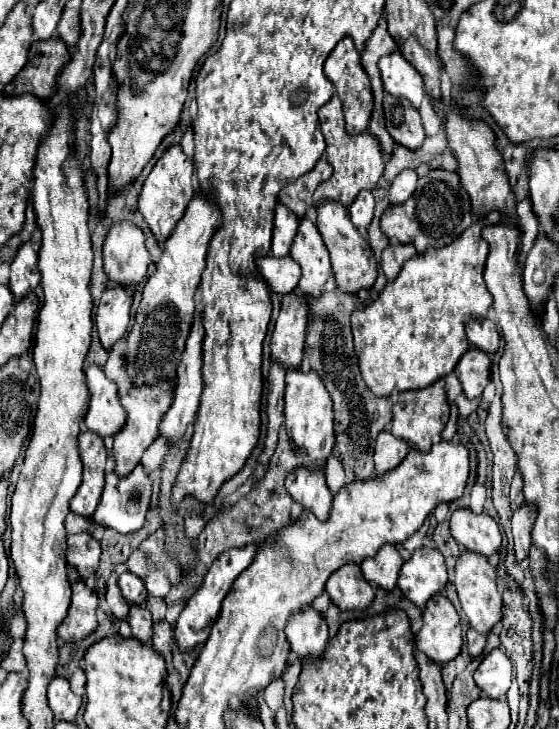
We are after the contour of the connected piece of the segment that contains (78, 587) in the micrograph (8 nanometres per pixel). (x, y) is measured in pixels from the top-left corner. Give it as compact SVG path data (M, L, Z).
M81 579L73 581L71 585L73 595L71 595L71 607L67 617L57 629L57 635L65 641L79 641L87 637L89 633L95 631L97 627L97 593L89 589Z

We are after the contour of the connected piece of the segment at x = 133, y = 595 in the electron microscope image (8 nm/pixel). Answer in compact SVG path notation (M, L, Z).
M123 573L123 575L119 575L119 587L121 587L121 591L123 591L123 597L133 605L133 603L137 603L137 605L141 605L141 603L145 603L145 599L147 599L147 589L145 589L145 583L137 577L137 575L133 575L133 573Z

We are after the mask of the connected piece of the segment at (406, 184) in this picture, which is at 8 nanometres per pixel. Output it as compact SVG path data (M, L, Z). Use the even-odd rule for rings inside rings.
M401 171L401 175L397 175L389 187L391 205L399 205L399 203L407 201L415 191L415 183L417 183L415 171Z

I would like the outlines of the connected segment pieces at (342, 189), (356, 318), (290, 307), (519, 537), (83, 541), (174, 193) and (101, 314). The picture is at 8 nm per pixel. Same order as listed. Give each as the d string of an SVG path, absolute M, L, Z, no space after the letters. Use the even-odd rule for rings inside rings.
M337 95L331 97L329 103L325 103L319 109L319 125L327 141L327 163L333 167L333 175L317 187L313 193L313 207L317 207L321 201L339 201L341 205L349 207L353 199L357 197L359 191L363 189L375 189L379 177L383 175L383 155L381 147L377 147L377 139L369 135L369 131L363 131L361 135L347 135L345 131L345 121L343 121L343 111L341 111L341 99Z
M473 223L451 245L443 249L429 247L425 253L419 253L413 259L409 259L401 269L399 277L393 283L387 283L387 287L381 291L379 299L373 305L353 313L351 329L359 369L367 387L375 395L389 397L393 389L397 391L423 389L435 383L437 379L443 379L455 369L457 361L469 348L465 323L471 319L483 319L483 315L487 317L487 311L491 307L491 297L483 278L487 253L489 245Z
M293 293L285 295L281 301L281 311L271 335L271 361L285 369L297 369L303 357L305 343L305 323L307 307L305 301Z
M523 503L519 509L515 509L511 517L513 525L513 539L515 539L515 557L525 559L529 555L531 547L531 531L537 517L537 507L531 503Z
M89 533L67 535L65 559L71 567L77 569L81 579L87 579L97 571L99 557L101 557L101 545Z
M173 145L165 151L165 155L155 163L153 171L143 183L143 189L139 193L139 211L143 213L155 241L161 245L167 241L171 231L175 229L177 221L183 217L187 203L195 195L193 189L193 161L187 159L187 155L181 151L179 145Z
M109 285L109 289L105 289L101 295L95 325L99 331L101 345L105 349L111 349L113 343L127 333L129 309L133 299L125 289L125 285Z

